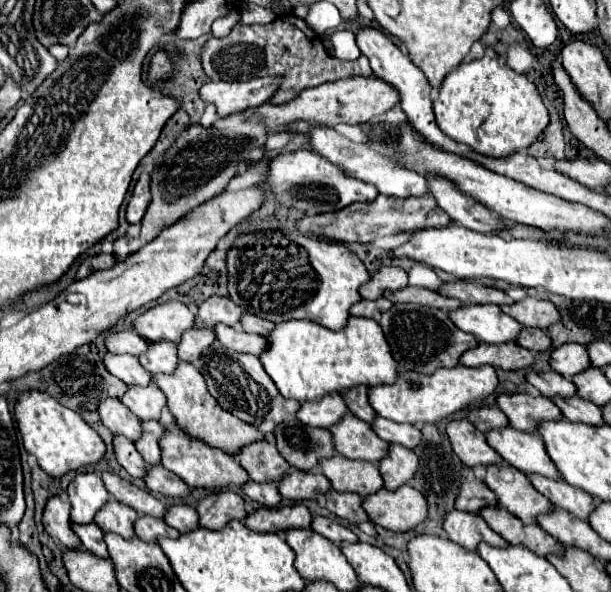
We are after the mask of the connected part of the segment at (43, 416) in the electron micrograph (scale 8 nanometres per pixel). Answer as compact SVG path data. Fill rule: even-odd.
M22 393L16 403L16 421L26 451L34 455L38 459L38 465L54 479L60 479L68 471L78 471L86 465L94 465L106 455L106 445L98 437L98 433L78 413L60 405L48 393Z

